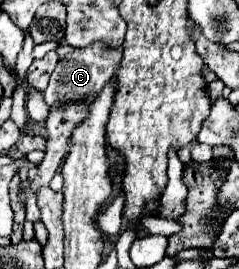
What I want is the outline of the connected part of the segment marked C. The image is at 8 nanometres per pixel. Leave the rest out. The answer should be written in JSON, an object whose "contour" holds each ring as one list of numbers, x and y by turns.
{"contour":[[98,42,94,46,86,46,76,50,76,54,70,54,70,58,66,58,66,62,58,62,48,88,44,90,44,98,50,104,50,118,46,122,48,128,48,148,46,148,46,156,42,160,42,164,38,166,38,176,32,180,30,190,36,194,40,188,48,186,52,176,58,172,64,156,68,154,68,140,70,134,74,130,74,126,78,122,82,122,82,118,86,118,86,104,90,104,90,98,94,98,94,94,98,94,98,90,114,76,116,66,120,64,122,52,120,50,110,50,106,46,98,46]]}

